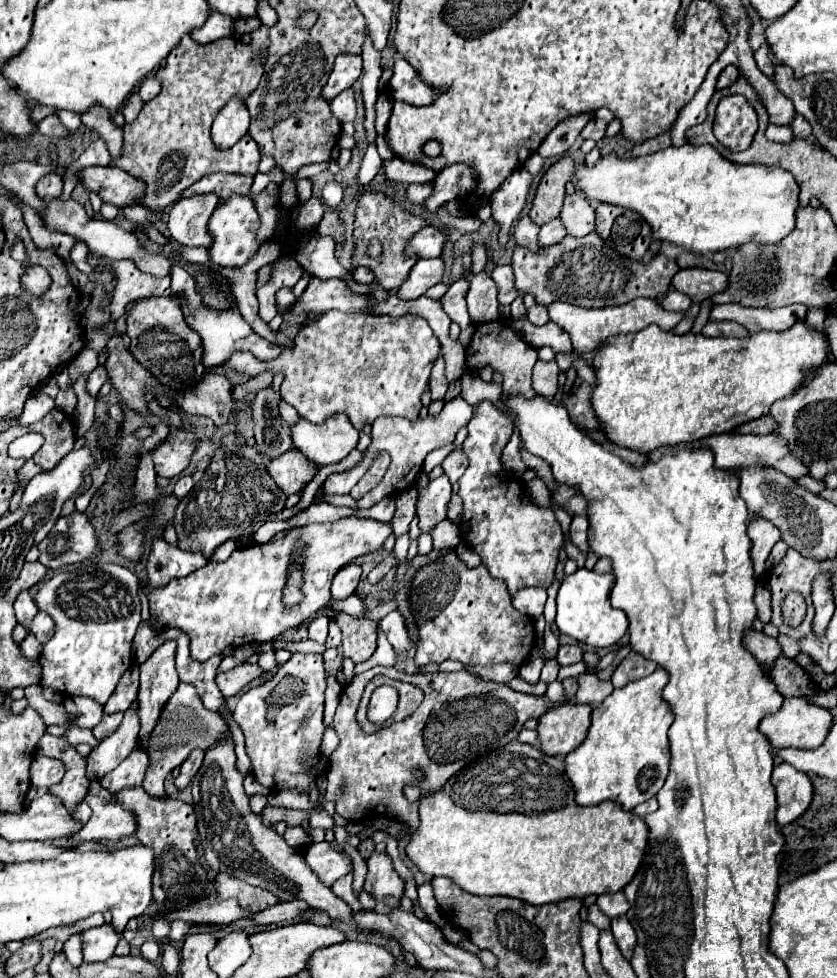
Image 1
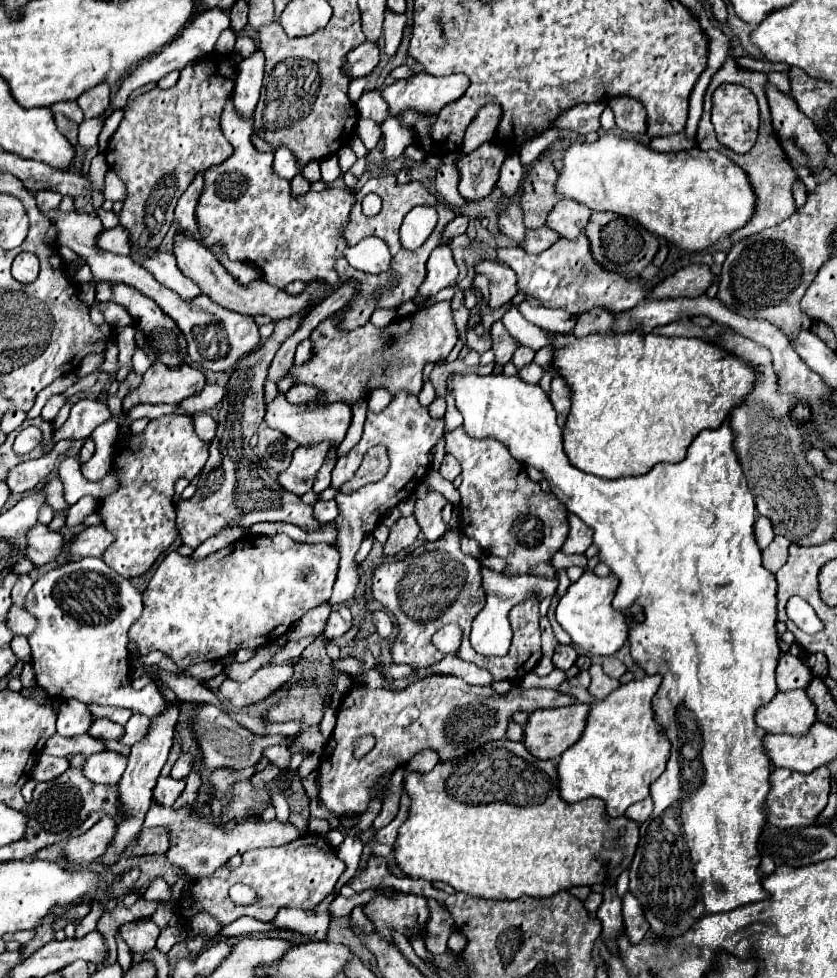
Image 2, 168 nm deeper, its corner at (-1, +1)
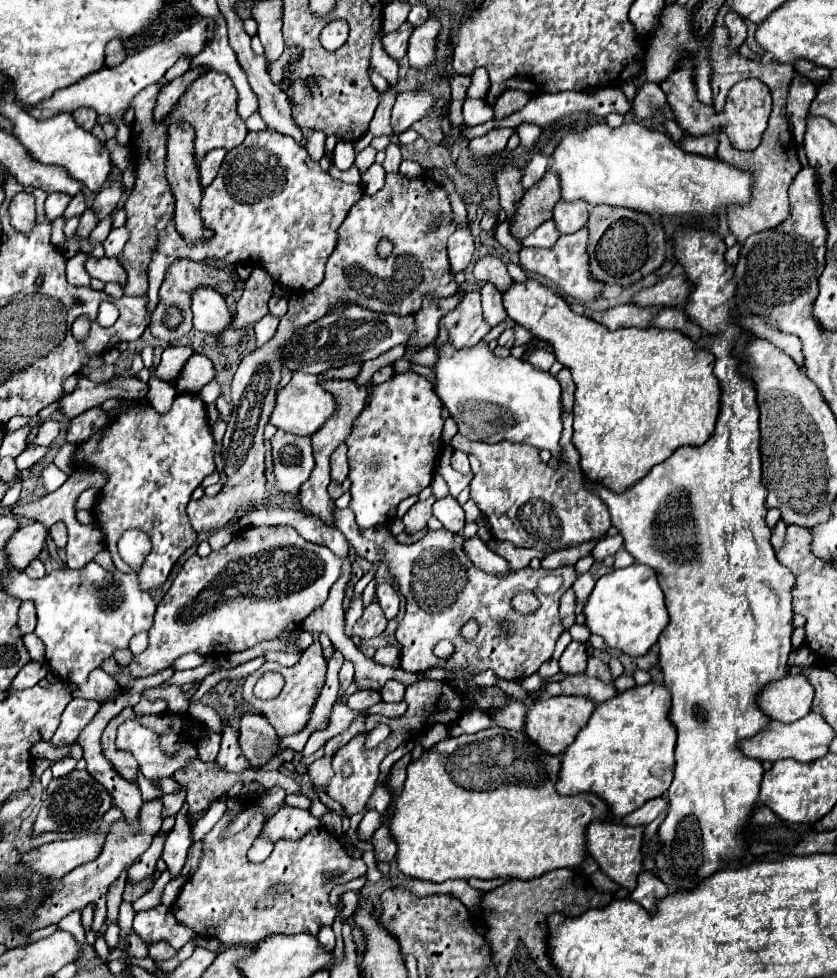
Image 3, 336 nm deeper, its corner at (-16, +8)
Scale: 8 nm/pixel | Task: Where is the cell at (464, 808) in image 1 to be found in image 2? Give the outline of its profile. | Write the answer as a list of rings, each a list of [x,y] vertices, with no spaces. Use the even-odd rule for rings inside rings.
[[[501,739],[501,741],[493,741],[483,745],[481,749],[473,751],[469,755],[469,759],[465,761],[455,761],[449,765],[435,765],[433,771],[429,771],[427,775],[409,775],[405,779],[405,789],[411,795],[411,813],[407,817],[407,821],[399,827],[399,837],[397,837],[397,865],[403,869],[403,873],[407,873],[409,877],[423,877],[427,881],[443,881],[447,885],[451,885],[455,891],[465,891],[469,895],[475,897],[483,897],[483,899],[519,899],[521,895],[527,897],[551,897],[559,891],[567,891],[571,887],[581,887],[581,885],[615,885],[617,877],[621,871],[625,871],[625,867],[631,865],[637,843],[639,843],[639,827],[635,821],[629,821],[627,817],[609,817],[605,813],[605,803],[597,797],[589,797],[583,799],[575,805],[569,805],[561,799],[559,795],[559,781],[557,781],[557,765],[555,761],[547,759],[541,761],[537,757],[533,757],[527,747],[523,743],[513,743],[509,739]]]

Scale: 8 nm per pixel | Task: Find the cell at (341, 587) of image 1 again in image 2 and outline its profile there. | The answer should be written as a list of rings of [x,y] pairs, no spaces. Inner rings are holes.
[[[399,393],[381,413],[373,415],[367,413],[367,421],[365,421],[365,429],[363,429],[363,437],[361,441],[343,457],[337,459],[335,469],[333,469],[333,487],[341,487],[345,481],[349,481],[355,471],[359,469],[363,455],[367,453],[367,449],[375,447],[375,445],[385,445],[391,465],[389,465],[389,473],[385,475],[385,479],[365,485],[359,491],[351,493],[351,495],[343,495],[339,493],[335,497],[341,515],[337,517],[337,527],[339,527],[339,535],[337,535],[337,545],[341,545],[341,563],[339,563],[339,573],[337,573],[337,581],[333,586],[333,593],[329,600],[331,605],[336,603],[344,603],[353,598],[357,585],[361,581],[361,571],[359,565],[355,563],[355,555],[359,551],[359,545],[365,537],[365,525],[379,525],[381,519],[385,517],[385,513],[389,509],[393,509],[397,503],[401,503],[405,497],[411,497],[411,493],[415,491],[417,483],[421,481],[421,477],[427,473],[429,469],[429,451],[445,437],[445,419],[433,419],[427,413],[427,407],[423,407],[417,397],[409,395],[409,393]]]

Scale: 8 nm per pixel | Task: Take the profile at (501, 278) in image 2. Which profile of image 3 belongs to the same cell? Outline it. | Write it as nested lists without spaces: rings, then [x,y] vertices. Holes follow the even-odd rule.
[[[484,256],[484,258],[480,258],[476,262],[476,266],[474,266],[474,278],[478,282],[490,282],[490,284],[494,284],[500,292],[504,292],[512,284],[512,278],[508,276],[506,264],[500,258],[494,258],[494,256]]]

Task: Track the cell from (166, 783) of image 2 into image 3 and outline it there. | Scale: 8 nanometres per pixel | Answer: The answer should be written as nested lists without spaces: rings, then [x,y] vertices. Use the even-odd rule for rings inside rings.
[[[182,788],[176,794],[166,794],[162,798],[162,818],[176,816],[178,810],[184,806],[184,802],[186,802],[186,788]]]

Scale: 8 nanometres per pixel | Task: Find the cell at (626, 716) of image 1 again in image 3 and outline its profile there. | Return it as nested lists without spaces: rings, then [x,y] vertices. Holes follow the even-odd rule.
[[[656,682],[634,686],[596,704],[588,724],[562,754],[558,794],[592,792],[608,804],[610,818],[622,820],[644,802],[662,796],[674,778],[676,728],[670,720],[670,692]]]

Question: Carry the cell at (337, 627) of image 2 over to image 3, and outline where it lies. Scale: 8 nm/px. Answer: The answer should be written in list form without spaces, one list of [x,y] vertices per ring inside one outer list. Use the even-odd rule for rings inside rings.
[[[370,604],[364,608],[362,618],[353,626],[353,635],[358,638],[374,638],[380,636],[386,630],[386,616],[380,608],[380,604]]]

